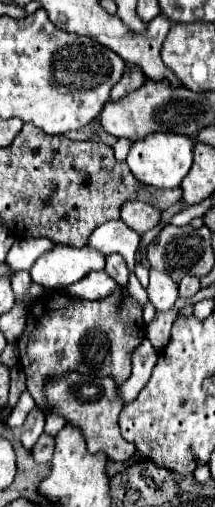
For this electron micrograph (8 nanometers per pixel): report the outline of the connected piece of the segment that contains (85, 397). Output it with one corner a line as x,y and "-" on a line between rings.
68,373
64,377
52,379
52,383
46,385
46,397
50,403
50,409
46,413
60,413
66,417
68,423
80,427
84,431
88,451
92,453
104,451
112,461
122,461
122,463
136,453
136,445
128,443
120,435
118,415
124,407
124,401
112,377
90,377
82,373

